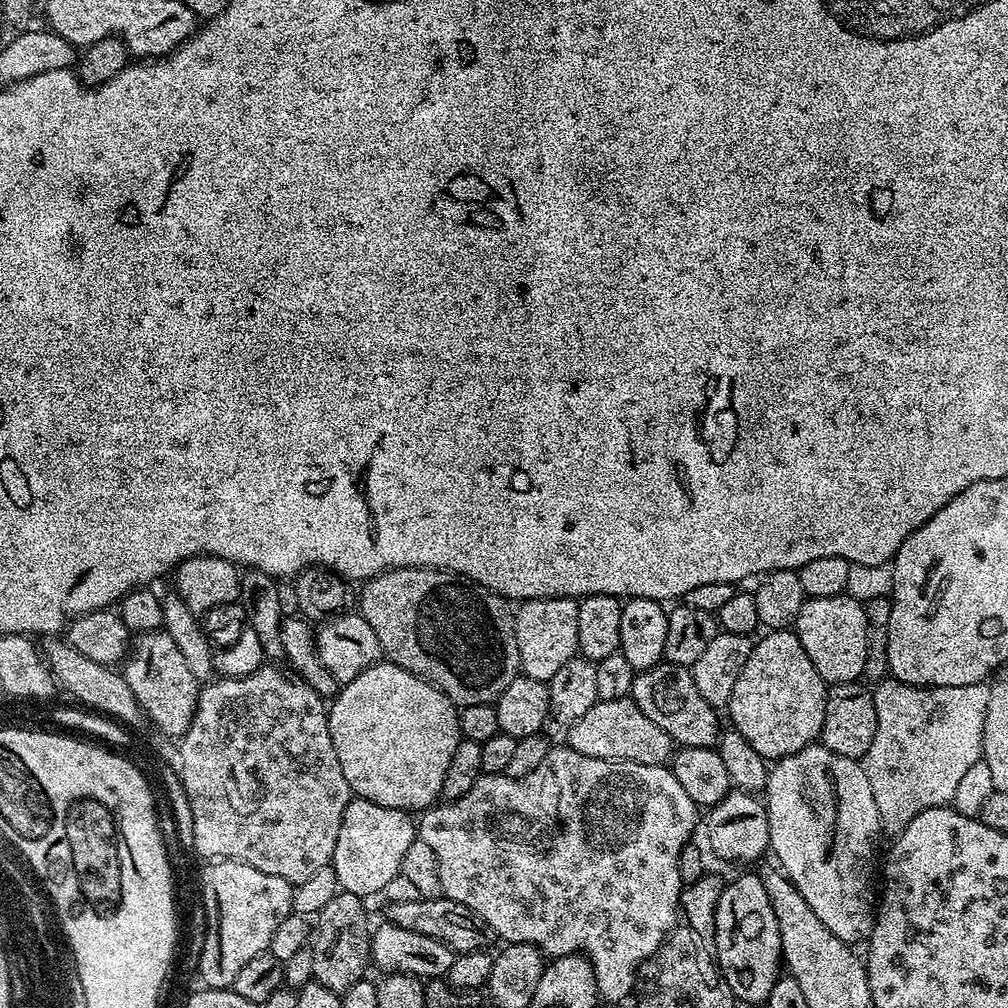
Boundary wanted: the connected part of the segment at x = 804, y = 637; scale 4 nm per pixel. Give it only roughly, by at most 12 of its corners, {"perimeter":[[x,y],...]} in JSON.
{"perimeter":[[847,594],[805,599],[794,631],[825,684],[863,677],[868,623]]}

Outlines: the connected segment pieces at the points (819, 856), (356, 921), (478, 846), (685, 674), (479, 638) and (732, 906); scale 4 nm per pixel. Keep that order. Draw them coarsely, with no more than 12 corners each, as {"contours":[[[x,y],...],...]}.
{"contours":[[[859,760],[771,765],[770,852],[822,926],[872,935],[882,837]],[[337,891],[314,917],[315,983],[365,979],[372,933],[361,897]],[[567,746],[418,820],[443,899],[592,964],[676,926],[698,806]],[[691,667],[637,672],[630,699],[680,748],[716,748],[722,725]],[[443,568],[359,585],[381,653],[460,708],[520,672],[509,601]],[[759,875],[718,898],[716,963],[737,1001],[782,975],[778,918]]]}

